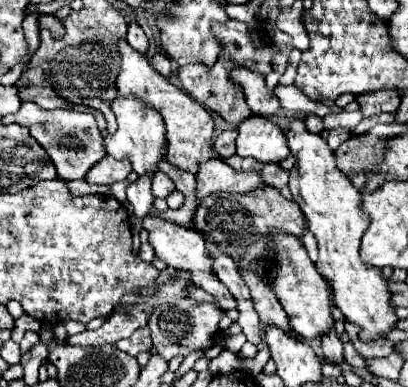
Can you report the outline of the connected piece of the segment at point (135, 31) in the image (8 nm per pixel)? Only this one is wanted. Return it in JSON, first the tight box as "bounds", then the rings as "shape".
{"bounds":[126,19,148,53],"shape":[[[130,19],[130,23],[128,23],[128,35],[126,35],[126,39],[128,39],[128,43],[132,47],[136,47],[138,51],[146,53],[146,49],[148,49],[148,37],[146,37],[142,27],[134,19]]]}

